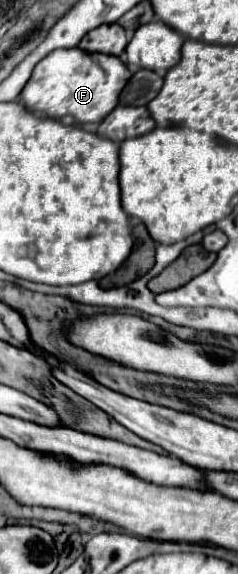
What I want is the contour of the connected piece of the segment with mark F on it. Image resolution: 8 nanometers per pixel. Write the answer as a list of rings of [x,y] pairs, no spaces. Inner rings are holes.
[[[78,47],[58,49],[34,67],[20,99],[30,111],[40,111],[50,119],[72,115],[80,123],[100,123],[118,105],[118,95],[130,77],[132,73],[118,57],[104,53],[84,53]]]

